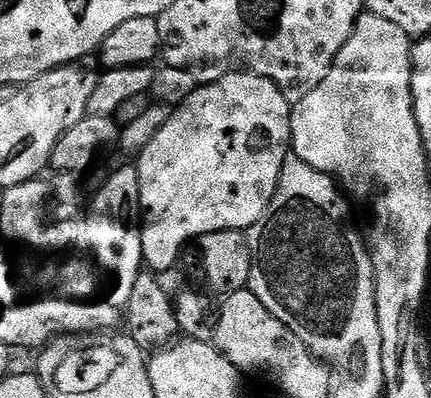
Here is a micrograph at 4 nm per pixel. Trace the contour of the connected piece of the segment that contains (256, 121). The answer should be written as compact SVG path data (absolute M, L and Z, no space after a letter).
M231 73L217 81L201 84L194 91L194 95L190 95L190 99L186 99L182 104L172 109L170 119L166 119L166 127L162 127L162 131L158 131L158 135L154 135L154 140L146 146L146 151L140 153L134 165L138 171L138 183L140 184L142 251L144 252L145 266L151 272L158 275L167 269L177 268L179 261L176 260L179 259L180 252L183 251L187 241L195 242L214 231L226 231L227 229L247 231L262 220L276 194L278 175L282 175L282 163L286 163L292 149L291 115L293 106L293 102L288 101L284 92L270 79L259 77L253 73Z

